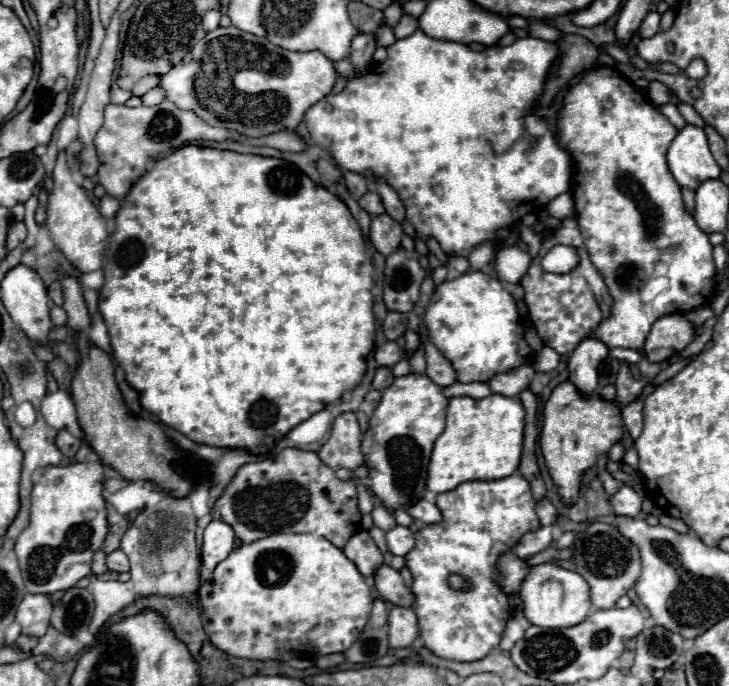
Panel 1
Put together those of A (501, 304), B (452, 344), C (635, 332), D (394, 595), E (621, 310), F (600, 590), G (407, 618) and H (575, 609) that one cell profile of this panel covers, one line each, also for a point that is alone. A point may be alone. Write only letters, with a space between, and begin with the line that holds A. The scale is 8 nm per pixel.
A B
C E
D
F
G
H

